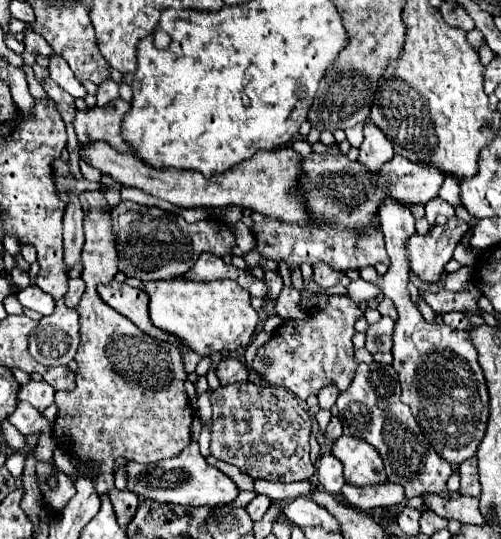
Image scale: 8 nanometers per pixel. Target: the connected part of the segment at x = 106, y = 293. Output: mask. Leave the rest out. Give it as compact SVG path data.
M110 281L106 285L98 285L98 295L106 305L110 305L126 319L130 319L146 335L176 343L176 339L168 339L164 331L156 331L156 327L152 327L152 321L148 319L148 295L142 289L134 289L126 283Z

